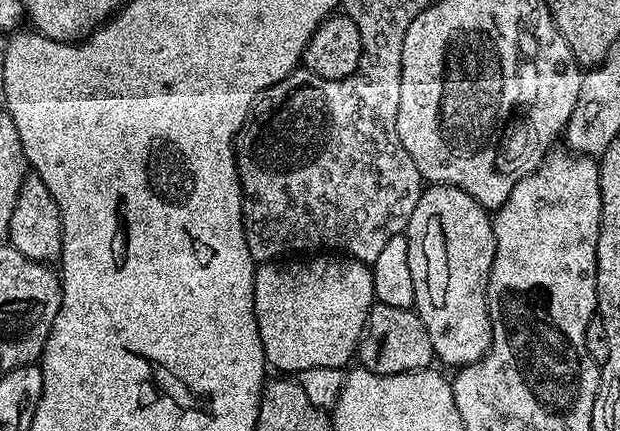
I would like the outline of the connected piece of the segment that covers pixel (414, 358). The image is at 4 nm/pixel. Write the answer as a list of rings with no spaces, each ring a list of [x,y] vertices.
[[[376,302],[359,338],[357,359],[362,367],[378,375],[400,375],[430,368],[435,354],[429,333],[425,333],[425,325],[414,310],[393,309],[393,305]]]

